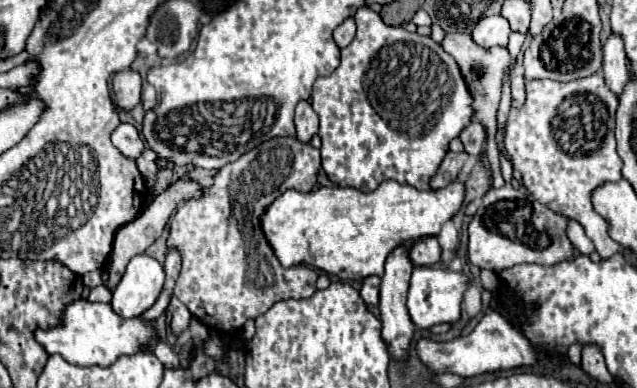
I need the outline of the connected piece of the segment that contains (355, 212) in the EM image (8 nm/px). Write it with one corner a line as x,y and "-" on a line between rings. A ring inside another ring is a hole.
461,176
451,184
447,184
445,188
425,192
411,186
401,186
393,180
385,180
383,184
379,184
375,192
369,194
341,186
319,188
307,194
287,190
267,208
267,212
261,216
261,224
269,244
273,246
277,258
285,268
293,264
307,264
317,266
341,280
363,280
367,276
383,276
383,264
395,248
411,250
417,240
425,236
439,236
441,226
461,210
463,200
465,200
465,182

